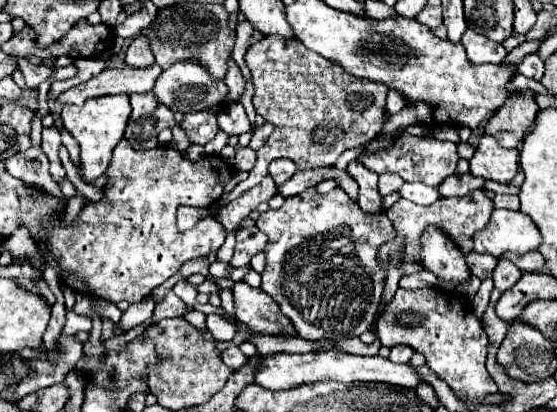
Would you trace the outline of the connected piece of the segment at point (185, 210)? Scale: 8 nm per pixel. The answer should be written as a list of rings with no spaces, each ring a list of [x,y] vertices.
[[[180,206],[178,208],[178,214],[176,214],[176,224],[178,224],[178,230],[184,232],[188,228],[192,228],[198,218],[202,218],[204,214],[212,214],[214,206],[210,206],[210,210],[200,210],[200,208],[190,208],[190,206]]]

